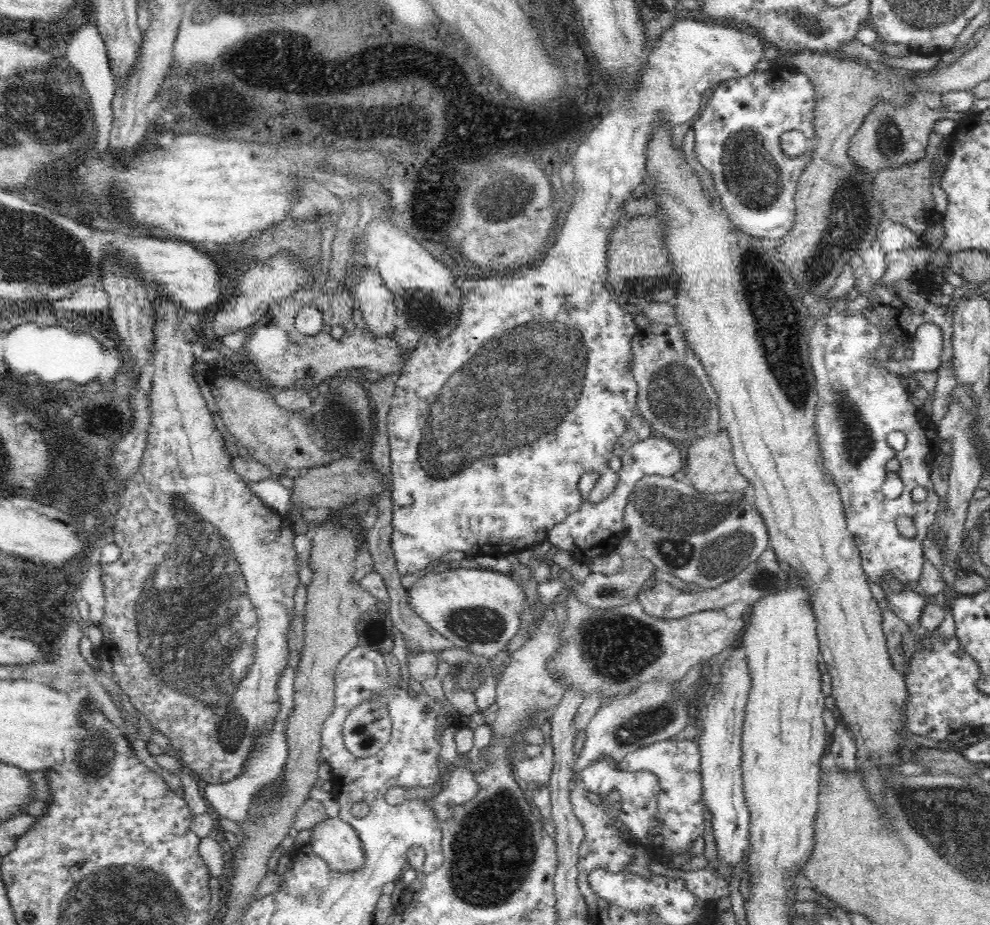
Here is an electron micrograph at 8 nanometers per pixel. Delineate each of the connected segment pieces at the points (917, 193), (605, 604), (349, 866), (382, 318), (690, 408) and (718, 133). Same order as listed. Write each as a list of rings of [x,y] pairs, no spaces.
[[[932,132],[926,149],[927,155],[923,159],[906,163],[901,167],[883,168],[873,174],[872,195],[882,207],[882,218],[898,221],[902,226],[920,234],[933,225],[936,211],[934,196],[930,191],[931,177],[933,176],[932,160],[937,156],[940,144],[943,142],[944,137],[942,135]]]
[[[639,554],[634,555],[616,574],[590,573],[584,582],[571,587],[578,593],[582,604],[598,609],[608,609],[635,601],[640,589],[653,581],[655,566]]]
[[[328,817],[312,828],[309,844],[330,865],[332,871],[347,873],[364,866],[365,854],[359,834],[350,823]]]
[[[366,268],[366,270],[362,269],[362,271],[364,271],[364,274],[358,275],[356,284],[351,288],[355,307],[359,308],[360,312],[362,312],[363,320],[368,330],[379,337],[389,336],[394,333],[396,328],[394,320],[396,320],[397,305],[394,293],[384,285],[384,279],[380,278],[376,268]]]
[[[649,323],[644,328],[640,328],[632,337],[631,349],[634,355],[632,371],[634,380],[637,382],[636,412],[650,423],[651,430],[655,435],[682,442],[688,438],[693,441],[710,434],[710,432],[720,430],[723,421],[717,406],[719,398],[710,384],[702,363],[694,351],[687,346],[680,325]]]
[[[773,66],[764,72],[751,72],[717,84],[711,99],[694,122],[695,153],[699,163],[710,172],[722,207],[729,219],[746,234],[770,238],[779,242],[794,226],[794,196],[798,178],[810,164],[810,152],[790,158],[780,147],[780,136],[790,130],[800,130],[808,140],[815,138],[814,108],[816,91],[810,77],[796,66]]]

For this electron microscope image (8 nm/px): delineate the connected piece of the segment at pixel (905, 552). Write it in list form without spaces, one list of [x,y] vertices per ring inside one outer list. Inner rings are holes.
[[[845,297],[836,298],[828,314],[820,316],[809,332],[810,363],[812,363],[818,391],[815,427],[821,458],[833,484],[839,489],[847,530],[859,549],[867,578],[871,582],[882,585],[886,576],[890,576],[891,572],[893,579],[888,578],[886,582],[896,580],[896,582],[914,586],[921,575],[924,564],[923,540],[929,537],[932,531],[931,524],[938,521],[939,497],[931,481],[932,464],[941,454],[937,425],[930,417],[924,417],[921,409],[912,403],[910,399],[912,393],[902,384],[898,375],[884,366],[880,367],[880,360],[870,357],[870,354],[876,352],[881,346],[880,329],[871,323],[862,311],[848,315],[846,313],[848,304],[849,301]],[[894,431],[900,431],[906,435],[906,446],[901,451],[894,451],[886,441],[886,436]],[[892,458],[900,461],[901,470],[898,474],[904,483],[902,495],[896,500],[890,500],[882,493],[882,486],[887,476],[886,464]],[[916,486],[922,486],[928,491],[927,498],[922,503],[912,500],[912,490]],[[900,516],[912,518],[918,529],[918,534],[914,539],[904,538],[898,532],[896,520]]]

